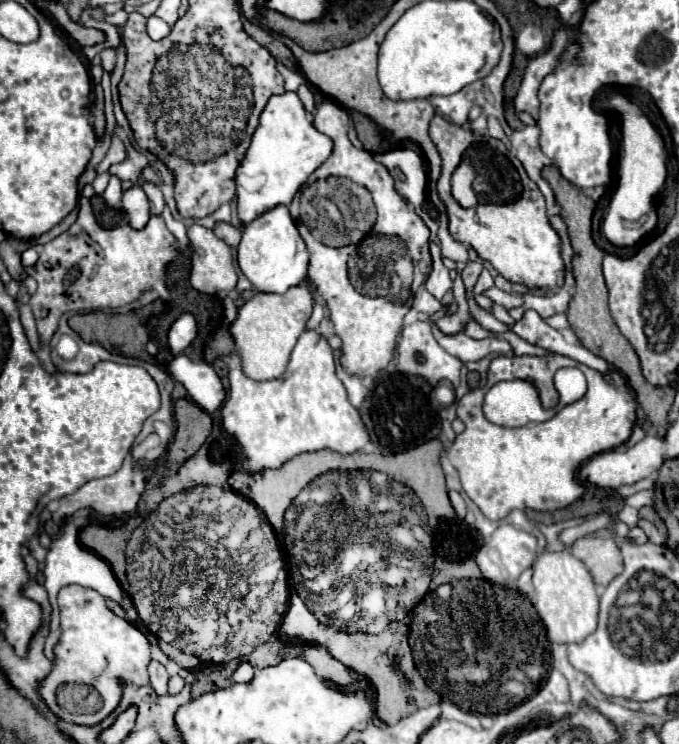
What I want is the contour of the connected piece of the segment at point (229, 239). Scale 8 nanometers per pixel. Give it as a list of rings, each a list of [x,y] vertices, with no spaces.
[[[221,226],[221,232],[214,232],[218,239],[226,241],[230,247],[240,245],[240,229],[234,226]]]

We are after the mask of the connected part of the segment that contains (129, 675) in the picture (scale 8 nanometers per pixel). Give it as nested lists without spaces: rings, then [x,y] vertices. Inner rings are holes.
[[[66,585],[64,589],[60,589],[58,593],[58,607],[60,607],[60,641],[54,647],[54,667],[52,671],[42,679],[40,683],[40,697],[44,699],[46,707],[58,715],[62,721],[68,723],[76,723],[76,725],[98,725],[102,719],[106,719],[120,703],[122,699],[122,685],[124,683],[136,683],[136,685],[148,685],[148,663],[150,663],[150,643],[144,637],[144,633],[140,633],[132,623],[124,621],[122,617],[114,615],[106,603],[104,597],[92,589],[84,589],[80,585]],[[62,683],[74,683],[74,685],[90,685],[98,691],[98,695],[102,697],[102,703],[92,703],[92,699],[88,695],[74,695],[72,699],[64,697],[62,705],[58,709],[58,701],[56,701],[56,689]]]

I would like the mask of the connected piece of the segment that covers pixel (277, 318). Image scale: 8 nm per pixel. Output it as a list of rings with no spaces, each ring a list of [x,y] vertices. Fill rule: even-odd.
[[[292,287],[286,293],[256,293],[246,301],[230,325],[230,335],[236,343],[236,351],[242,359],[242,371],[254,381],[272,381],[286,371],[290,353],[304,331],[312,313],[312,293],[304,287]]]

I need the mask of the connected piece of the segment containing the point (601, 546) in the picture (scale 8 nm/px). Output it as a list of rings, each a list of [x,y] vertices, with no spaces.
[[[582,537],[570,547],[570,553],[586,565],[598,589],[604,589],[624,569],[622,555],[614,539]]]

